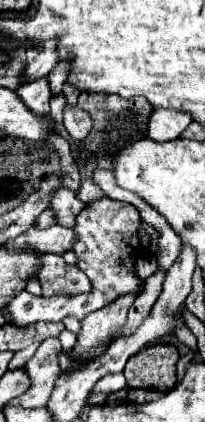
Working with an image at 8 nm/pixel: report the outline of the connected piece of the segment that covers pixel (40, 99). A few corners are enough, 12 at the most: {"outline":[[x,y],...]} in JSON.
{"outline":[[49,80],[23,84],[17,94],[37,114],[49,114]]}

